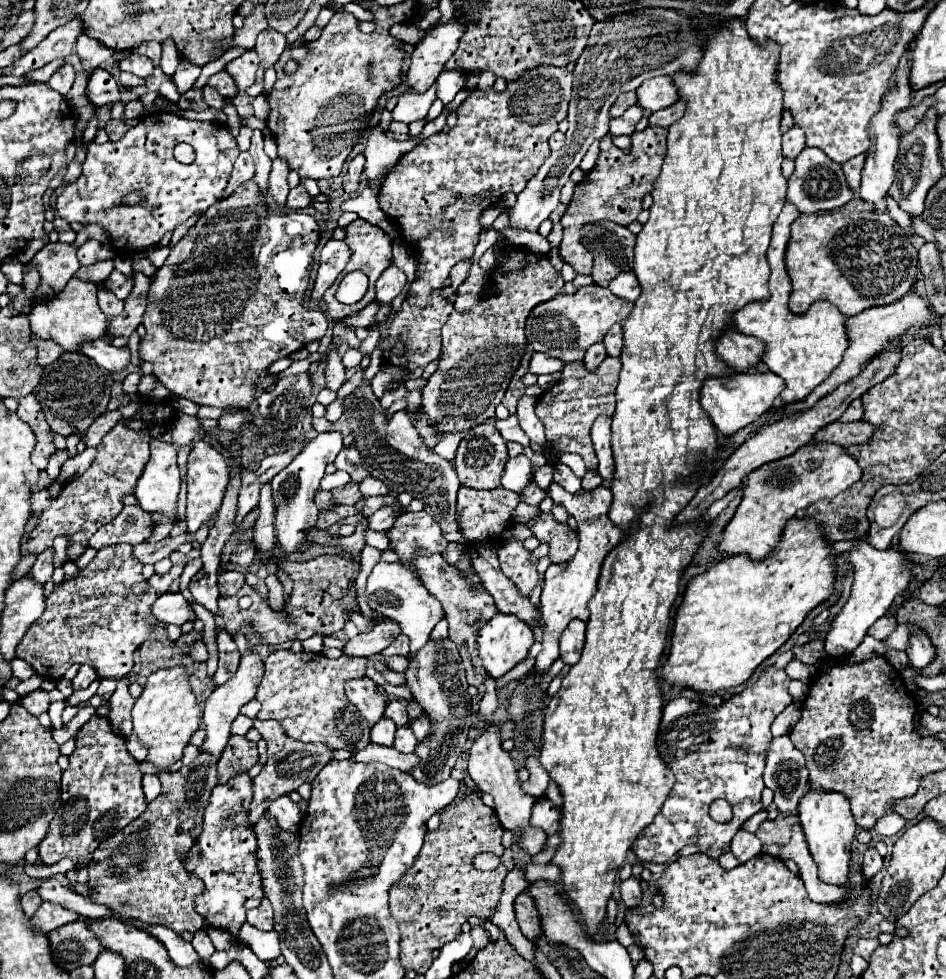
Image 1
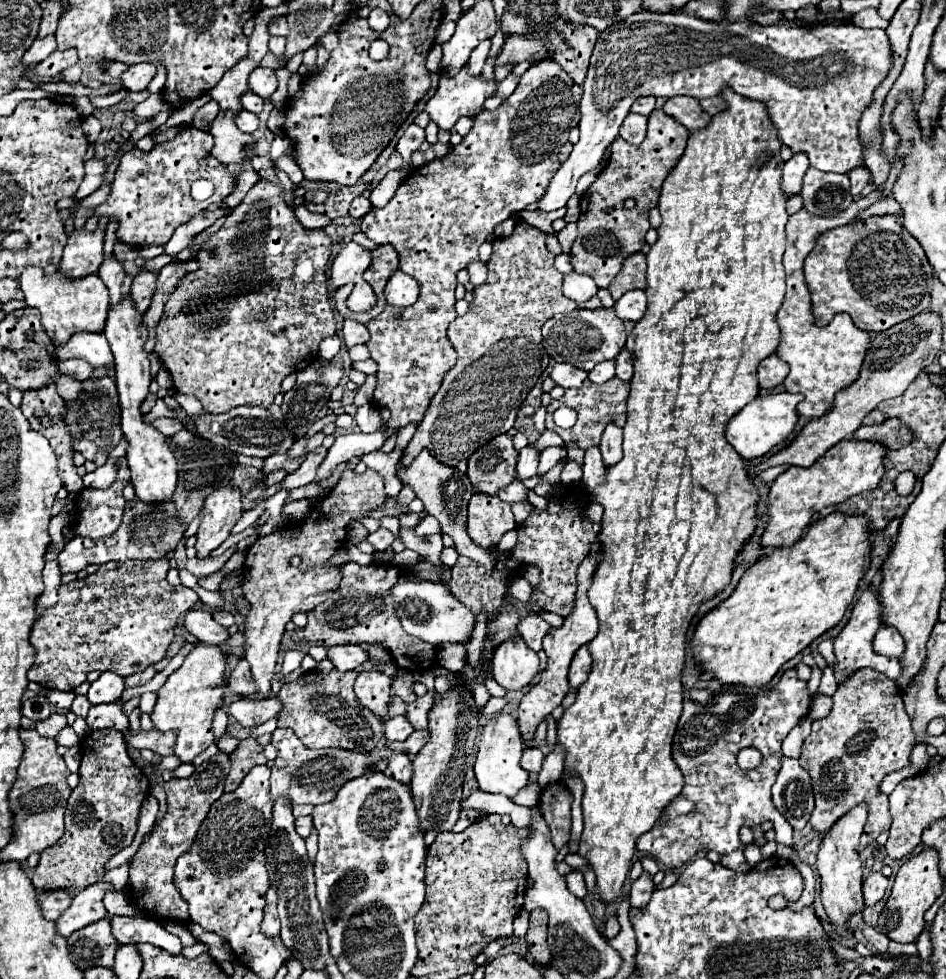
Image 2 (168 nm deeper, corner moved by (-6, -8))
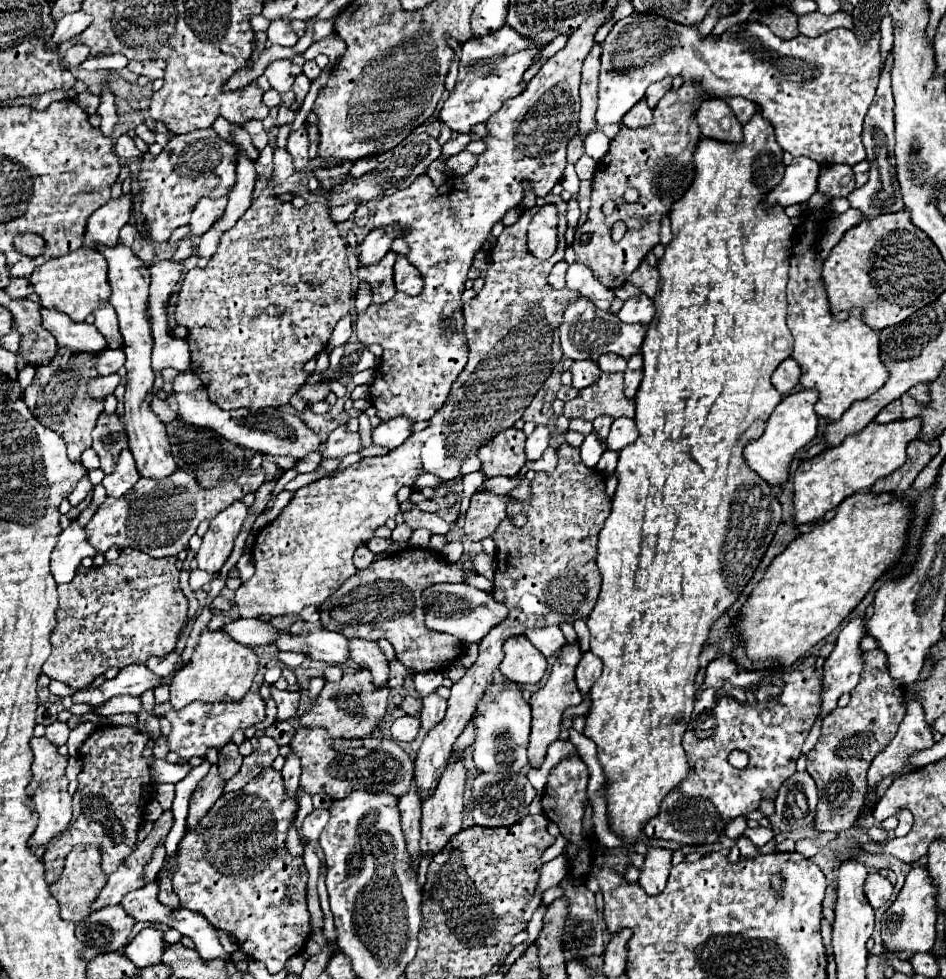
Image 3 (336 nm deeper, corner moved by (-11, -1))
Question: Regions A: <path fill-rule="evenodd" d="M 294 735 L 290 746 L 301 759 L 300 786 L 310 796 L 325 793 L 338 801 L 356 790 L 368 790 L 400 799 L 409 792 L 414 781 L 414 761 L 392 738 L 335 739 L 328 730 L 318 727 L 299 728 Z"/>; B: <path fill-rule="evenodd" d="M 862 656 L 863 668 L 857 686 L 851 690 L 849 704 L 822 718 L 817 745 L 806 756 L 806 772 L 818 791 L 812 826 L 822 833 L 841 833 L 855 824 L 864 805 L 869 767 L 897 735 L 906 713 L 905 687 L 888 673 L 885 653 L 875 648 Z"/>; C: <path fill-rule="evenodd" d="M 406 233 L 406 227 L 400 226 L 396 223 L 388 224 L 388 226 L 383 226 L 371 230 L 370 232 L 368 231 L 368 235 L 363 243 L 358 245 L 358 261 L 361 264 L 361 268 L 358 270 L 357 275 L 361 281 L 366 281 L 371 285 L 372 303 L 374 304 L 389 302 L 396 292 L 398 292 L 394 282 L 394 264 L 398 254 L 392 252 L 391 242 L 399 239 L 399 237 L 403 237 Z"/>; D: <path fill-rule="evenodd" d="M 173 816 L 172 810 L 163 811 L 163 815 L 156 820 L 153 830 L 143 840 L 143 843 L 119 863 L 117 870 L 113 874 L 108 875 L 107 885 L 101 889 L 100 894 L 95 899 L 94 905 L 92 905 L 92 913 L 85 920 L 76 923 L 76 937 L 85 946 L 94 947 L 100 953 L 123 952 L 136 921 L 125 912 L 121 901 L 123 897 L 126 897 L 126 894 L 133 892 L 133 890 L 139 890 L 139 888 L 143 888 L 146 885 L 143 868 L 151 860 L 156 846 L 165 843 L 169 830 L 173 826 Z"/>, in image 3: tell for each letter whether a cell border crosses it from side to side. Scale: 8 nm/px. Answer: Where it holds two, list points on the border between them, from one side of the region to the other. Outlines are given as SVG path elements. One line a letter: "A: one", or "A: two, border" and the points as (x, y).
A: one
B: one
C: two, border (391, 251), (373, 264), (361, 267)
D: two, border (120, 903), (99, 907), (92, 911)

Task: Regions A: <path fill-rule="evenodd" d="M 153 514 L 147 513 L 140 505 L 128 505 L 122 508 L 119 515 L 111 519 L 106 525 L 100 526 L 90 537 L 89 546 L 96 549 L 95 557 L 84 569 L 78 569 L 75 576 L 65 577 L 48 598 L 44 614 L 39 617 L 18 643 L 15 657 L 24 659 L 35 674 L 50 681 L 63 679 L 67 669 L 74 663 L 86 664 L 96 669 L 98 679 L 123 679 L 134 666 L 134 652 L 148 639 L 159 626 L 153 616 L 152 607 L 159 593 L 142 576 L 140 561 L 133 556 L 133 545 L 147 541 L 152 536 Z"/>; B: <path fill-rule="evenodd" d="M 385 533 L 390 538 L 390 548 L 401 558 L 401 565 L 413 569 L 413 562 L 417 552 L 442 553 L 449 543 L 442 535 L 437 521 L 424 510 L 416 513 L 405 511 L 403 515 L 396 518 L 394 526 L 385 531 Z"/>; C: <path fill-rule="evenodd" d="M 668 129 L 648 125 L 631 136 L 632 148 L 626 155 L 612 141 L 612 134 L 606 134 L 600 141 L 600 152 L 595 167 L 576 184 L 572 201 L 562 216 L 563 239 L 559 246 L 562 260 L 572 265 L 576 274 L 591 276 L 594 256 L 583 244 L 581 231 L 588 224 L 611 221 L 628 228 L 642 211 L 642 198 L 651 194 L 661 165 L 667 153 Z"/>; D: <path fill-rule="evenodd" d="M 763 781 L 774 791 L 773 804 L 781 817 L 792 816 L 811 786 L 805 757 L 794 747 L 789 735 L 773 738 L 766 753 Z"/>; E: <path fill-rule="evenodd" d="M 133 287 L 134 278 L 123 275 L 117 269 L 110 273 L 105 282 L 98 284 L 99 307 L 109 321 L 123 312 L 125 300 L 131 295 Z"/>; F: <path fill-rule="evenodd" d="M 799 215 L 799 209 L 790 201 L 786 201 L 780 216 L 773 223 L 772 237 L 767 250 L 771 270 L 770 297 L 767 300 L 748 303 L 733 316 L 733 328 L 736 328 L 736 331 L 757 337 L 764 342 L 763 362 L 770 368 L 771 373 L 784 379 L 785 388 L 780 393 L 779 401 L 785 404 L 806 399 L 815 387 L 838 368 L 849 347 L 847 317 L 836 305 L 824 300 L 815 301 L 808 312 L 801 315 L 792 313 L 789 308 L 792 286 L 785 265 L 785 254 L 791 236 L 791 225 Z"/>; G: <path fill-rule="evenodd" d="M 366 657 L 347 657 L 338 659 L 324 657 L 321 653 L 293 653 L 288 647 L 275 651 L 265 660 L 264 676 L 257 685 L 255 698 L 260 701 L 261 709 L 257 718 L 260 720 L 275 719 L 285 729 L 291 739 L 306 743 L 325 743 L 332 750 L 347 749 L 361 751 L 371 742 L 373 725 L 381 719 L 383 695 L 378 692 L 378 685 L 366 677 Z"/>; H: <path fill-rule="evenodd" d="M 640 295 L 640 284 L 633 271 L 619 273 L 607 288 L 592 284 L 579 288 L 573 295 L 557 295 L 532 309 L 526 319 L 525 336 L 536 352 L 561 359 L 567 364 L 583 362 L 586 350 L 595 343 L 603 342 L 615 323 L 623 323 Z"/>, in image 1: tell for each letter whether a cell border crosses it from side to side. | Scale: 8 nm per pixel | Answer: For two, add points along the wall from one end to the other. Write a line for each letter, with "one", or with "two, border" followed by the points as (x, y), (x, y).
A: two, border (132, 546), (129, 543), (118, 543), (104, 546), (97, 551)
B: one
C: one
D: one
E: two, border (104, 282), (103, 284), (106, 288), (124, 300)
F: one
G: two, border (365, 676), (357, 676), (350, 679), (344, 685), (344, 694), (372, 726)
H: two, border (607, 288), (621, 299), (632, 302)

